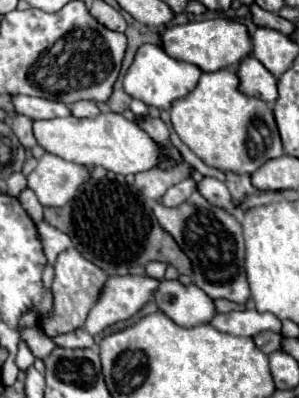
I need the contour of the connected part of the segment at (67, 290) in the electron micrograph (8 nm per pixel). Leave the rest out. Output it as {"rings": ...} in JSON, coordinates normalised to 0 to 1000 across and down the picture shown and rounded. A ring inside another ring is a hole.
{"rings":[[[247,621],[207,631],[181,661],[187,696],[174,711],[174,736],[181,736],[181,786],[174,796],[140,807],[140,827],[154,842],[187,842],[187,837],[227,837],[281,817],[294,781],[321,761],[334,726],[355,706],[355,686],[308,666],[294,651],[281,651]]]}

